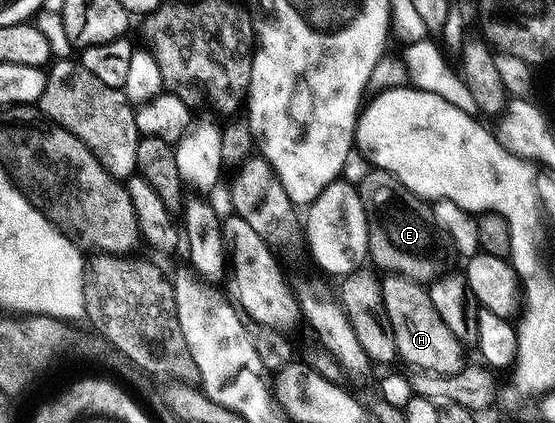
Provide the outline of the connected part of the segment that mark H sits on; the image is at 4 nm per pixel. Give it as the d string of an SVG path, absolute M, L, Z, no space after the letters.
M388 275L381 280L384 315L390 323L396 344L396 357L411 367L440 373L454 373L466 364L466 347L446 327L434 303L430 303L427 288L421 282Z

